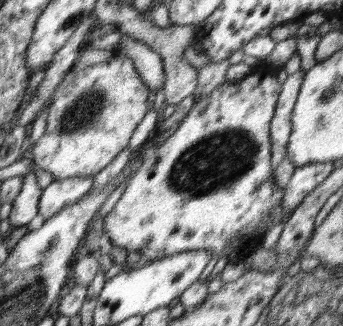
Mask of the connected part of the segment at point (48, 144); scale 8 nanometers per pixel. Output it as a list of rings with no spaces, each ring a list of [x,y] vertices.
[[[117,54],[117,58],[109,58],[102,63],[77,67],[74,80],[66,87],[59,88],[52,98],[47,129],[32,149],[32,161],[36,168],[49,172],[55,180],[95,176],[128,146],[133,130],[149,112],[147,98],[149,98],[149,88],[143,84],[129,56]]]

